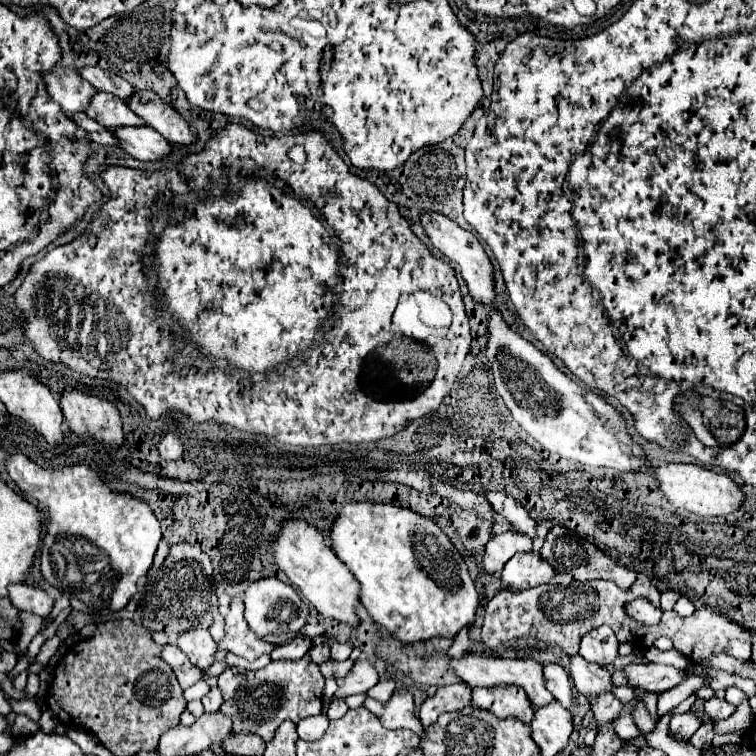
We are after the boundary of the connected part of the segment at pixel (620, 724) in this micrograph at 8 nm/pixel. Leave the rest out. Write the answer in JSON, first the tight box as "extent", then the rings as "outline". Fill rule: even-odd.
{"extent":[612,710,640,740],"outline":[[[622,710],[622,714],[616,718],[616,722],[612,722],[612,728],[614,728],[614,734],[622,740],[630,740],[634,736],[640,736],[636,724],[632,722],[632,716],[628,712]]]}

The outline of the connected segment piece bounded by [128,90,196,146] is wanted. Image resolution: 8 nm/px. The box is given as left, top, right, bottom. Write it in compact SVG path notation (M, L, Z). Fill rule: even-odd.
M138 90L134 98L128 102L130 110L146 120L150 128L166 136L172 144L178 146L190 146L196 142L196 136L192 134L188 122L172 108L170 102L162 104L162 98L150 90Z

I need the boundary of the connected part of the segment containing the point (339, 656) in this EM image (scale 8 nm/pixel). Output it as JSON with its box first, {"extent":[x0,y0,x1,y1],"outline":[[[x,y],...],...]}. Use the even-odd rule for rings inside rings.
{"extent":[330,642,352,662],"outline":[[[336,642],[336,644],[332,644],[332,648],[330,648],[330,658],[342,662],[342,660],[346,660],[346,658],[350,656],[350,652],[352,652],[352,648],[350,648],[348,644]]]}

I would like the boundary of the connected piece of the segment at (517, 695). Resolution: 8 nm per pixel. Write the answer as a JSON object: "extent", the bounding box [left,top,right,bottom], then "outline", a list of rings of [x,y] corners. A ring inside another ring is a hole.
{"extent":[472,686,534,724],"outline":[[[494,686],[494,688],[474,688],[472,698],[474,708],[490,710],[498,718],[516,716],[518,720],[530,724],[534,716],[534,706],[520,686]]]}

